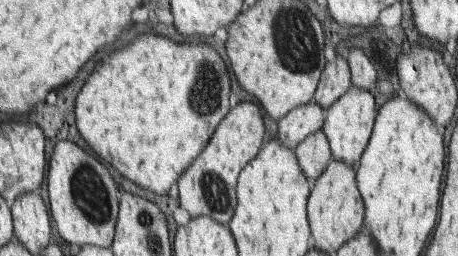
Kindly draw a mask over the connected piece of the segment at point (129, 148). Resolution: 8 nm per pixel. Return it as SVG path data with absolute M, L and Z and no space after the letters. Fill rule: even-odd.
M138 33L128 46L114 50L106 60L96 64L76 98L76 124L92 152L110 162L109 166L146 190L164 195L203 154L216 126L230 112L230 86L228 66L214 48L193 40L176 42L165 35Z

